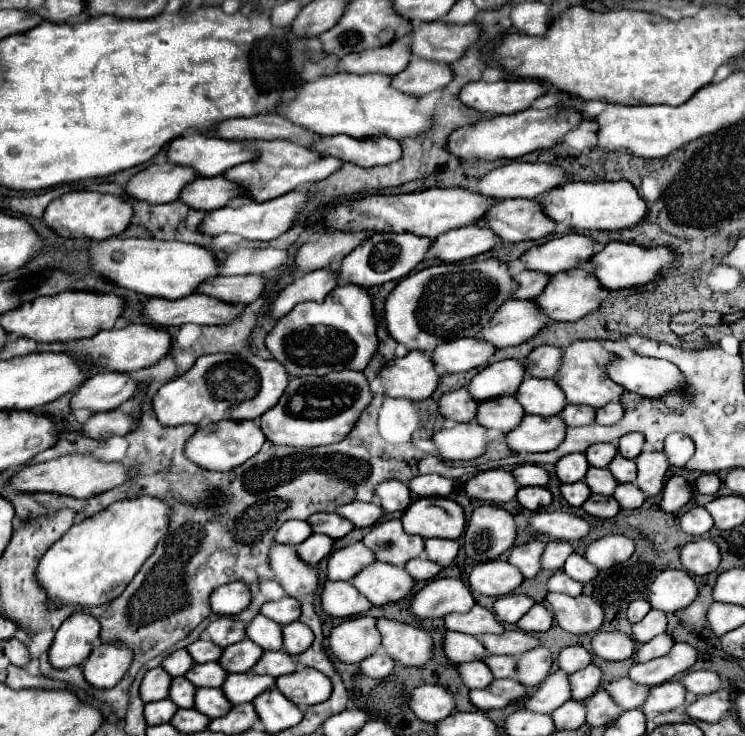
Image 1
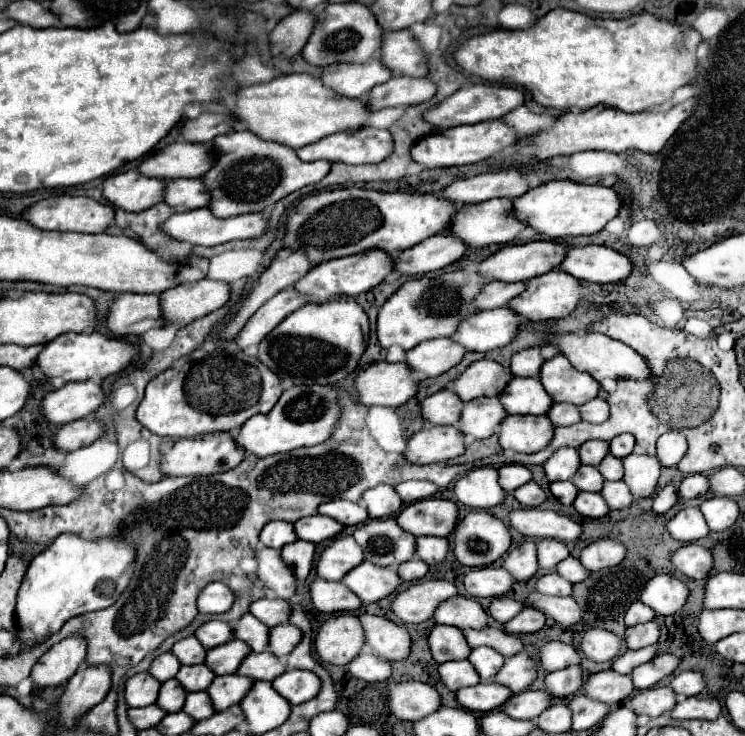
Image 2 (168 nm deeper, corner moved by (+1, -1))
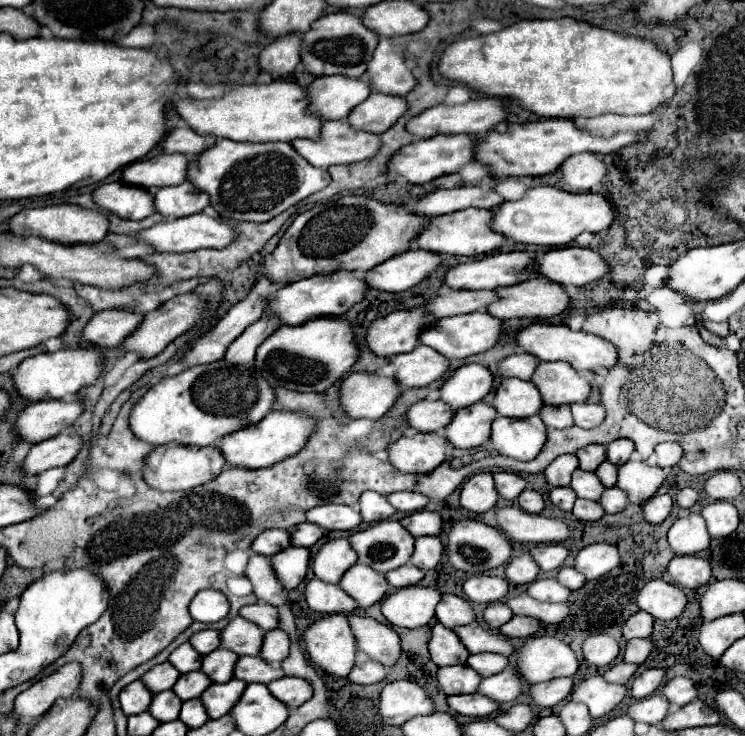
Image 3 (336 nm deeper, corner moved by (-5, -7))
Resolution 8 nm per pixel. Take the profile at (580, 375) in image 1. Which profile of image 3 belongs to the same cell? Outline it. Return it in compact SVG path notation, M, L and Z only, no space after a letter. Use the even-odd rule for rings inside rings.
M540 362L532 380L538 384L544 404L552 406L586 402L592 392L588 380L566 362Z

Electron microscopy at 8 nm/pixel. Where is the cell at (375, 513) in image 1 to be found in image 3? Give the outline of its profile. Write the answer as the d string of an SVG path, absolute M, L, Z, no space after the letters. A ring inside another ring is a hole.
M326 504L308 510L308 522L314 522L326 530L356 530L362 524L362 516L352 506Z

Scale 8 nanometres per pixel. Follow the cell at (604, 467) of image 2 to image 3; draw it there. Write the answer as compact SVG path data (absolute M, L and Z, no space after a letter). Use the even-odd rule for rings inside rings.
M604 460L604 462L600 464L600 468L596 470L596 474L598 474L598 478L602 480L602 484L604 484L606 488L616 486L616 482L618 482L618 466L614 466L610 460Z

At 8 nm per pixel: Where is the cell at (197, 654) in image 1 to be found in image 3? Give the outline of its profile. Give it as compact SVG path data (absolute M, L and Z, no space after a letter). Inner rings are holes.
M184 642L180 648L176 648L170 658L168 658L180 672L192 672L192 670L200 670L200 664L202 664L202 656L192 648L190 642Z

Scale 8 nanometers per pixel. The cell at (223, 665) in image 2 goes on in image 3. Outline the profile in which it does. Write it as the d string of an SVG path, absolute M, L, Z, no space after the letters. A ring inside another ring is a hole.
M218 648L202 658L202 672L210 676L214 682L228 682L234 678L234 666L238 662L238 654L226 648Z

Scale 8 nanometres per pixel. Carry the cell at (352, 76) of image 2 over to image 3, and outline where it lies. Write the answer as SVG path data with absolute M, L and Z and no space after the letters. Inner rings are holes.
M320 76L308 88L310 110L324 120L346 118L354 106L372 94L372 86L364 78L350 76Z

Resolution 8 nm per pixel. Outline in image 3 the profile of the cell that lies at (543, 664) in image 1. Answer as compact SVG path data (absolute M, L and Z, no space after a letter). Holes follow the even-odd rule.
M514 664L504 668L496 676L488 676L480 684L480 694L504 704L504 702L514 702L522 694L522 678L520 672Z

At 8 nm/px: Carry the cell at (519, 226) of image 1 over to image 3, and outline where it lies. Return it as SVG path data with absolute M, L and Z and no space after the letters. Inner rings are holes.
M468 208L458 210L454 214L434 216L430 218L428 228L418 236L416 246L424 250L432 250L438 254L462 254L462 256L482 256L492 250L498 250L502 242L506 240L504 234L492 230L492 216L494 210L480 210L480 208Z

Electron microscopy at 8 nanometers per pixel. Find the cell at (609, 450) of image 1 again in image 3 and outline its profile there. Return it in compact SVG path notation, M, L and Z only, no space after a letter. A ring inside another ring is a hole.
M590 444L588 448L580 448L580 452L576 456L580 460L582 470L594 472L606 460L606 448L600 444Z

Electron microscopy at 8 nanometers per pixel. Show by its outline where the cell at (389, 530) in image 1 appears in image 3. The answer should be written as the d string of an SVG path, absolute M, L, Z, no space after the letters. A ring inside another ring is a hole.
M396 520L376 522L376 524L368 526L366 530L354 532L350 536L350 544L358 552L358 564L366 564L382 574L408 564L412 558L412 552L414 552L414 536L410 536L410 532L406 532L404 526Z

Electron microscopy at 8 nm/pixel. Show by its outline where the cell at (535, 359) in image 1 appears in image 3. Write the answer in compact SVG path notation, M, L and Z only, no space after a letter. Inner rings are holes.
M524 352L524 354L512 354L506 360L502 360L500 366L498 366L498 372L506 378L514 376L514 378L520 378L520 380L530 380L534 376L536 366L538 366L536 356Z

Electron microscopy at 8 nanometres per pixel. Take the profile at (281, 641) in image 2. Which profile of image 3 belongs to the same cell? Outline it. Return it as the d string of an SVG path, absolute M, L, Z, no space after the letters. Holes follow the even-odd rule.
M276 628L264 634L264 646L260 652L264 660L268 660L270 664L280 664L288 658L288 654L290 654L290 638L284 630Z

